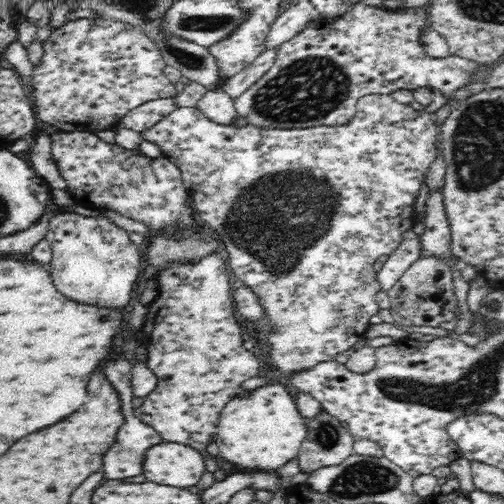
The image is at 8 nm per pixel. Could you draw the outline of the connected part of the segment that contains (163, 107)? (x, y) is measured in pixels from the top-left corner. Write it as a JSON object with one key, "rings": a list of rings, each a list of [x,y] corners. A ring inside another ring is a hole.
{"rings":[[[174,97],[161,98],[145,102],[132,110],[129,110],[121,122],[130,130],[141,133],[143,130],[152,128],[161,118],[176,110],[176,99]]]}

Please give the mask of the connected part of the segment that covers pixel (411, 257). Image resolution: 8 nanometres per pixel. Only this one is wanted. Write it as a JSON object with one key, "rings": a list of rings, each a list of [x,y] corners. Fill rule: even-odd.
{"rings":[[[412,231],[404,234],[400,246],[388,256],[382,270],[377,273],[377,281],[380,283],[382,291],[390,291],[396,281],[423,256],[423,253],[417,235]]]}

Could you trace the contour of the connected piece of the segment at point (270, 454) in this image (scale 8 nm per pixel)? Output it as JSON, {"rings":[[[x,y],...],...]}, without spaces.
{"rings":[[[271,382],[246,390],[234,396],[219,416],[215,434],[219,455],[240,470],[272,472],[293,458],[297,458],[300,446],[307,437],[307,420],[298,412],[297,402],[288,389],[279,382]]]}

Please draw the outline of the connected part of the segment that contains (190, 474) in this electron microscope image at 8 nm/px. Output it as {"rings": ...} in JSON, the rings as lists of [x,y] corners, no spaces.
{"rings":[[[161,442],[146,450],[142,474],[146,480],[178,488],[198,484],[206,472],[205,453],[177,442]]]}

